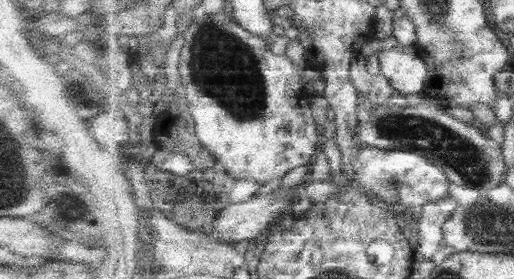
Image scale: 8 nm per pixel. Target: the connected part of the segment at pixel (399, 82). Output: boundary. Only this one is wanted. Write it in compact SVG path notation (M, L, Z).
M400 43L380 52L382 73L391 85L405 96L424 92L431 77L428 60L421 55L417 46Z

